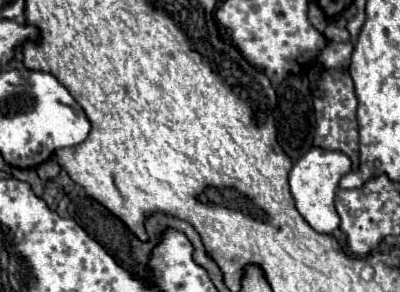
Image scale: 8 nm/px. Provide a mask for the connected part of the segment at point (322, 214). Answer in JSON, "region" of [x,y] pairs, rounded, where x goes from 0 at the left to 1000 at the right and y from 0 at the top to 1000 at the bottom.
{"region":[[[808,507],[773,514],[723,589],[728,671],[748,733],[803,801],[828,801],[848,781],[848,733],[838,719],[838,658],[853,603],[878,582],[878,548],[858,521],[828,521]]]}

